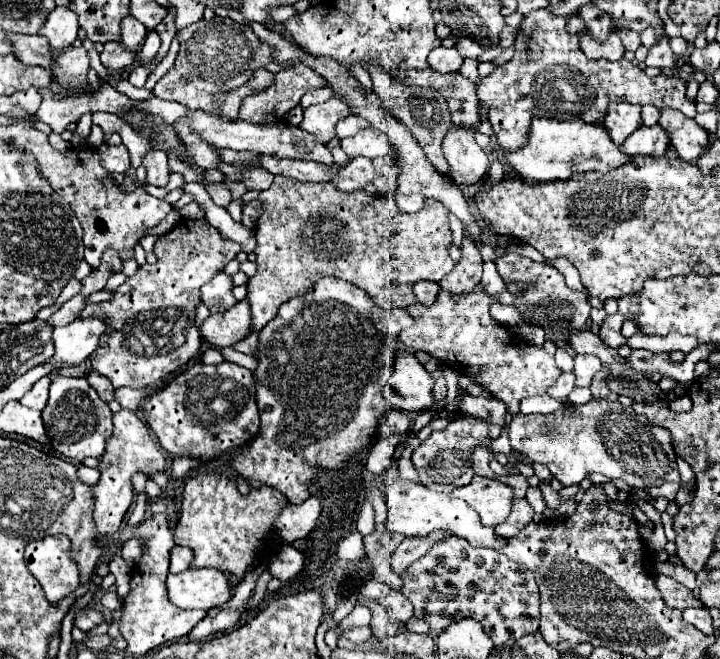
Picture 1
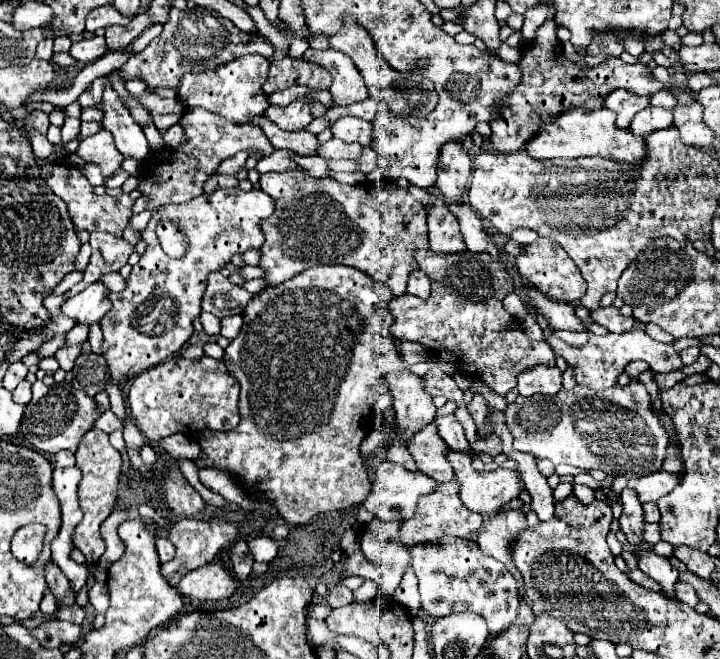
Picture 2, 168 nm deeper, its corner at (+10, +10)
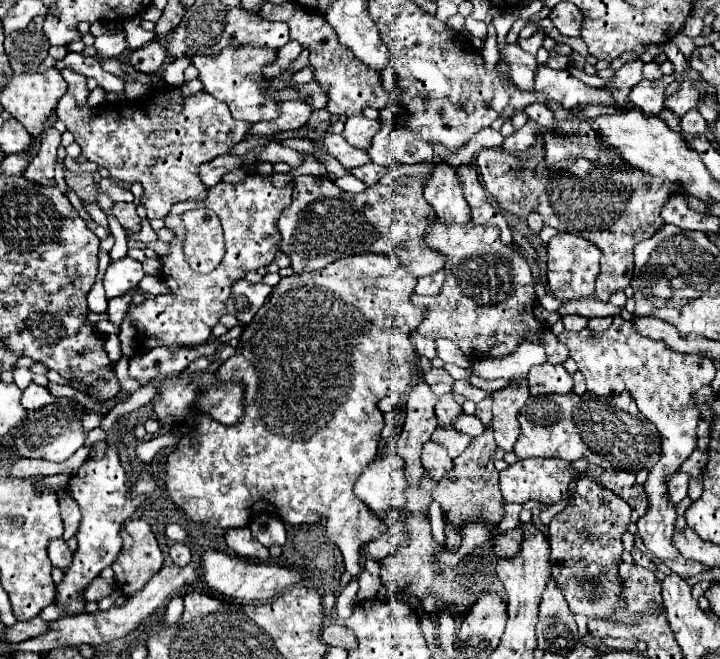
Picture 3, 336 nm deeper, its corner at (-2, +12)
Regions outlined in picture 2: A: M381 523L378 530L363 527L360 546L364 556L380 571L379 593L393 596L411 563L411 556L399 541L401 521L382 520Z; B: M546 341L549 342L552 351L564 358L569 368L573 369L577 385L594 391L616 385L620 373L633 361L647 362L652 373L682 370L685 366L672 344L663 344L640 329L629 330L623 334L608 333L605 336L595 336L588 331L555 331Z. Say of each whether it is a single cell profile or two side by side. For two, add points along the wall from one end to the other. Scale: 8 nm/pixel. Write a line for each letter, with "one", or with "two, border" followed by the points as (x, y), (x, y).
A: one
B: two, border (555, 332), (573, 347), (583, 346), (590, 334)

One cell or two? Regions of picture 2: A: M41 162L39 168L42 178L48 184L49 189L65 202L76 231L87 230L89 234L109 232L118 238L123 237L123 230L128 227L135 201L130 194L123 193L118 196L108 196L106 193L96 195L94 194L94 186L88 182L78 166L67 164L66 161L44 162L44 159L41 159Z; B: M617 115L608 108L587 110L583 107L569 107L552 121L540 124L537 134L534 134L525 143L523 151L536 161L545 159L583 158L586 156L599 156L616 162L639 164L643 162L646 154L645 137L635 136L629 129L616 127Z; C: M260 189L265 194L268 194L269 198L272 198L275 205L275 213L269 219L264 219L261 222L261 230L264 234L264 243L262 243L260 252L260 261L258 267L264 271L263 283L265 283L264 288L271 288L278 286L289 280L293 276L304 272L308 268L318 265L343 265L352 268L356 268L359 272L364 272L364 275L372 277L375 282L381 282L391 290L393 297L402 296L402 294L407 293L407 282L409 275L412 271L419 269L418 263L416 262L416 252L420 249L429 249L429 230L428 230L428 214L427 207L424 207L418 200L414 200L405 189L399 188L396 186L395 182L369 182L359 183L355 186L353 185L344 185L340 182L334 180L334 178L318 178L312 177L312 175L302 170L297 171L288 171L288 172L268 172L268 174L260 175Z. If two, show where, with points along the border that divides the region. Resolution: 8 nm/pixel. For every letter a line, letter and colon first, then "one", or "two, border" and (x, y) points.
A: one
B: one
C: one

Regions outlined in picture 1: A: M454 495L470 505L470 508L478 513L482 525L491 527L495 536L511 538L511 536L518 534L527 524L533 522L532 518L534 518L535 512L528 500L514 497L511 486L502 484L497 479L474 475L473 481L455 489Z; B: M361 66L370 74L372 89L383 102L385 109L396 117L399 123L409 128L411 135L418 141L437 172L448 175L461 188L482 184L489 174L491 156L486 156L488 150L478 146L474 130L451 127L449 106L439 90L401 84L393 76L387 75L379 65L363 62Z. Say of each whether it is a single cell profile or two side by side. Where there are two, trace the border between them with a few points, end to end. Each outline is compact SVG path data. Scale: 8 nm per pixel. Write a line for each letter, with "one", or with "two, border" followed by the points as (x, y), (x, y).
A: two, border (514, 497), (509, 513), (498, 525), (492, 528)
B: two, border (451, 127), (446, 132), (440, 147), (442, 155), (448, 164), (448, 174)

